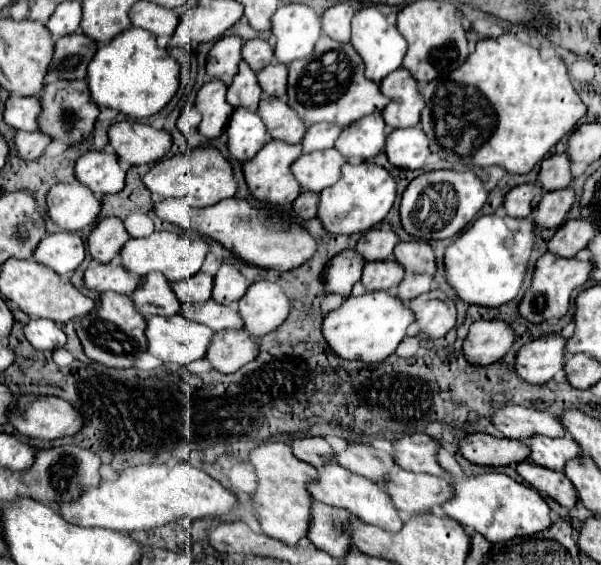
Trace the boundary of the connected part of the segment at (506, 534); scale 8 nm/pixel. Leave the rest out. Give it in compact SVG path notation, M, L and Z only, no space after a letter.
M504 473L454 477L454 497L442 505L444 513L460 525L484 535L490 543L504 543L514 537L530 537L550 527L550 507L544 497L526 483L518 483Z

